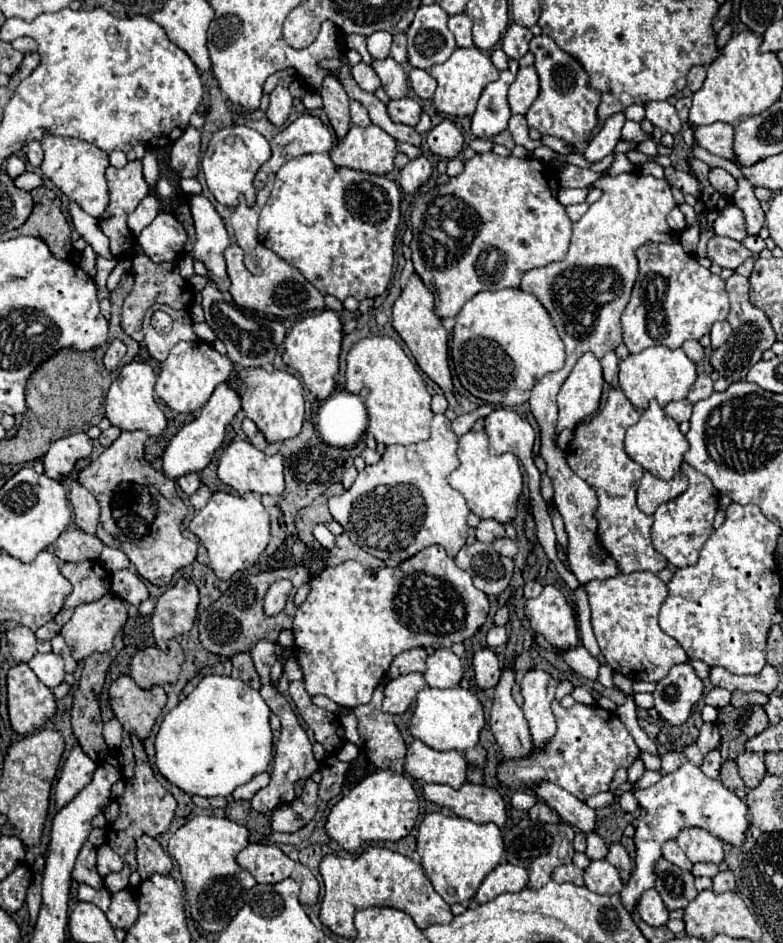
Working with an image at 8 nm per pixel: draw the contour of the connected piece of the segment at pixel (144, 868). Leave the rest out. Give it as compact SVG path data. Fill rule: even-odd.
M143 835L137 839L137 863L139 863L137 873L141 875L141 879L149 879L155 873L169 875L173 867L171 859L165 855L159 841L149 835Z

